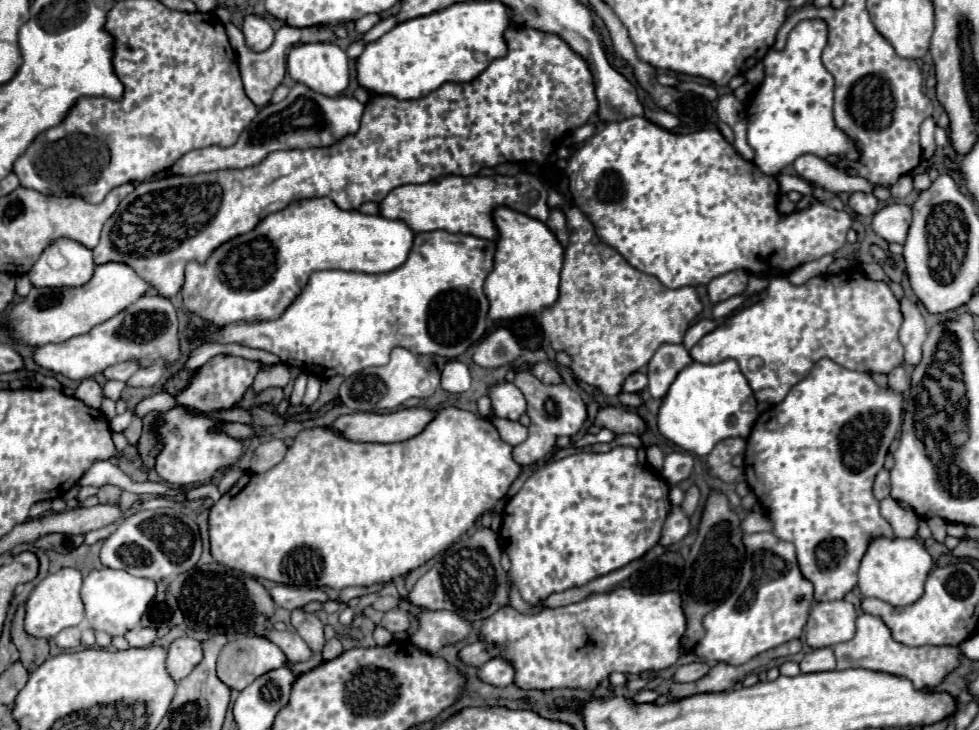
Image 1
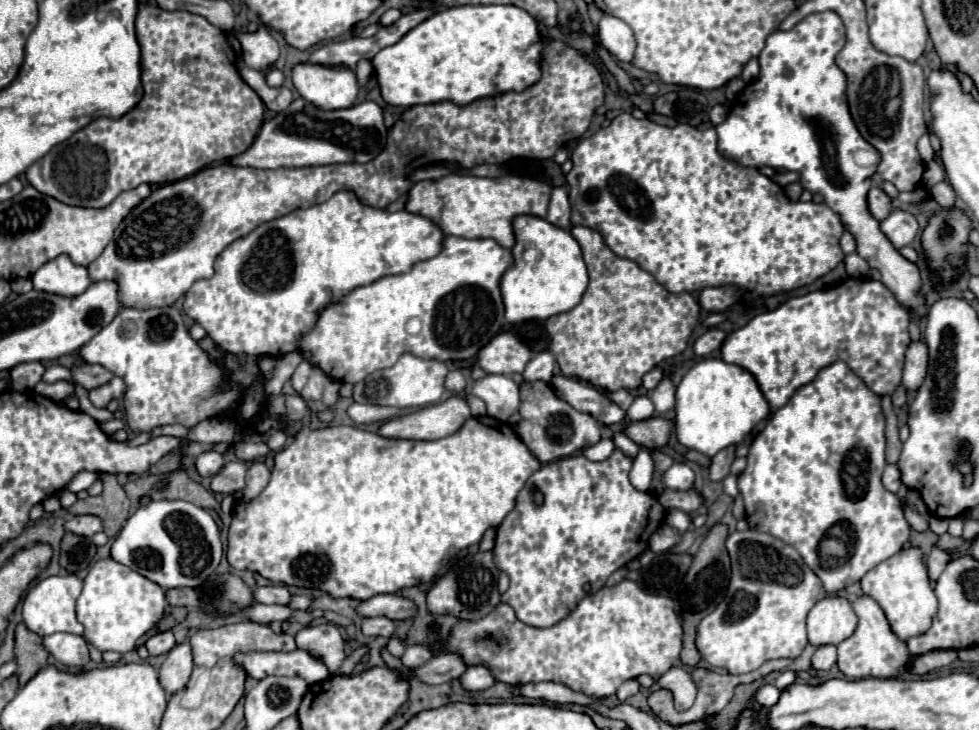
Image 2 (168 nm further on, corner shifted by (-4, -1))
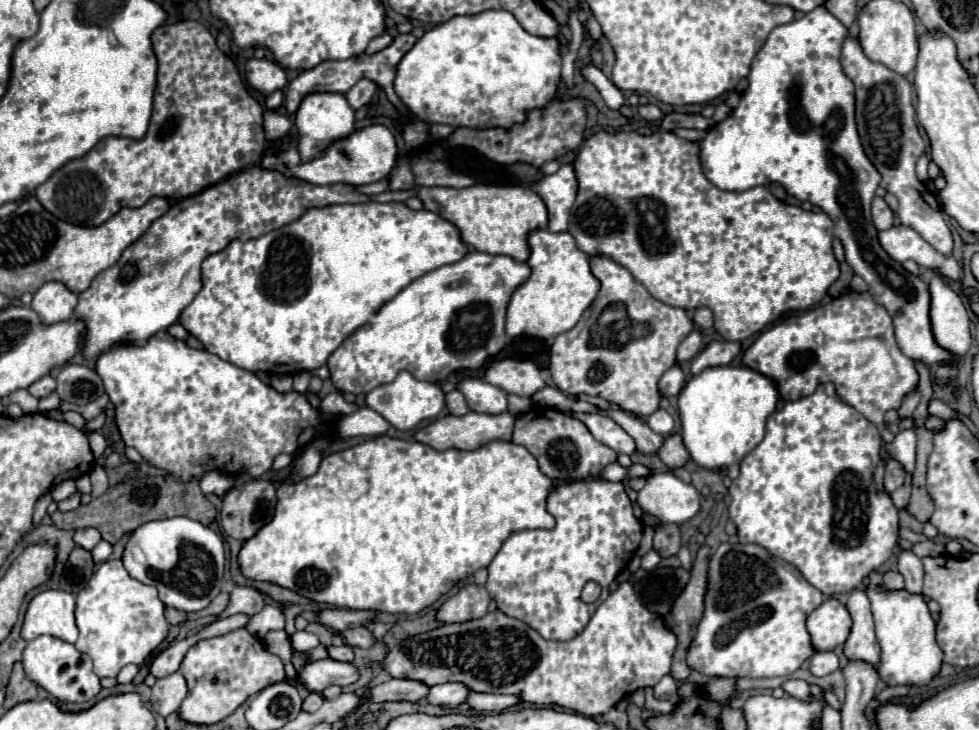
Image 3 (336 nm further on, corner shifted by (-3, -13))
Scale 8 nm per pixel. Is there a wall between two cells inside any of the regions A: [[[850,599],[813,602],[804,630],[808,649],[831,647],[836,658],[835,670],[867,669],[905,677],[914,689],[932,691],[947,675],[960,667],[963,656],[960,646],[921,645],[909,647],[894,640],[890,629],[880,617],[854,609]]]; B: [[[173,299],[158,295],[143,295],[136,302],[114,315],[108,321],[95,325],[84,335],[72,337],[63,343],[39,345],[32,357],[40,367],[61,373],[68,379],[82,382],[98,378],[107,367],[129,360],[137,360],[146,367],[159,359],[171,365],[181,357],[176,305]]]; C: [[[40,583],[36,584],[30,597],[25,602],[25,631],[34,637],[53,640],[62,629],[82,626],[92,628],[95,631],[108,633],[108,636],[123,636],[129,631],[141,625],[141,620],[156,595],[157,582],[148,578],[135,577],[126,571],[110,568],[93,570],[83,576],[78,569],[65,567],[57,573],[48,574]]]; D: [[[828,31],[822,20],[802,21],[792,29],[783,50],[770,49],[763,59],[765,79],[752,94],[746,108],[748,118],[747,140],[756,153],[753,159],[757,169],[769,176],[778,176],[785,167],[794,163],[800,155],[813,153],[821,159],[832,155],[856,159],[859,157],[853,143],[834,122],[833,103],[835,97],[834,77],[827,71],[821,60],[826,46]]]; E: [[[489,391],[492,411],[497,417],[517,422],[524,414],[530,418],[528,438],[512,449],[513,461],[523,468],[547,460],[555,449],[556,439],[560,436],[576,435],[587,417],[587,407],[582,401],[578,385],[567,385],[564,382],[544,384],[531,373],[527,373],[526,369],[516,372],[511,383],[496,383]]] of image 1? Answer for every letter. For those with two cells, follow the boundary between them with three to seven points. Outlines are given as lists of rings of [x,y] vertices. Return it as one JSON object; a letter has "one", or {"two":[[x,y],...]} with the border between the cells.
{"A":{"two":[[860,612],[855,619],[853,636],[844,642],[837,642],[830,646]]},"B":"one","C":{"two":[[83,576],[80,595],[84,608],[85,623]]},"D":"one","E":{"two":[[511,383],[523,395],[526,401],[527,413]]}}

